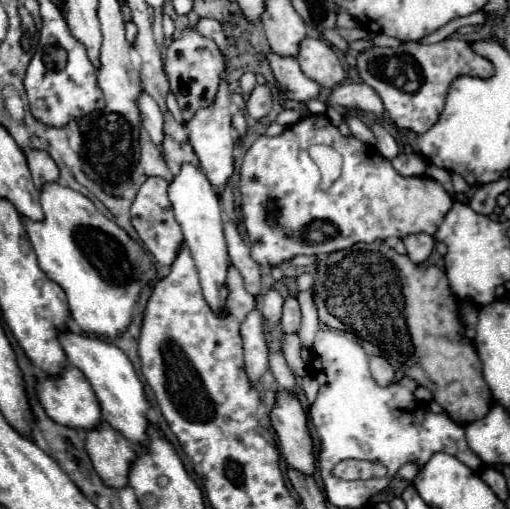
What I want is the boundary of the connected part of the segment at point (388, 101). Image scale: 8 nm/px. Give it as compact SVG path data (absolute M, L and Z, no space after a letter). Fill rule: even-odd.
M447 38L445 42L439 42L439 44L431 44L431 46L423 46L423 44L417 44L417 42L409 42L409 44L403 44L399 48L369 48L365 52L361 52L357 56L357 70L361 74L361 80L365 84L369 84L371 88L375 88L375 92L381 96L383 104L385 104L385 110L391 118L391 122L399 128L399 130L413 130L415 134L423 134L427 132L441 116L441 110L445 106L445 100L447 100L447 90L449 86L453 84L453 80L457 80L459 76L477 76L477 78L491 78L493 76L493 64L479 56L477 52L473 52L471 44L463 42L463 40L455 40L455 38ZM399 54L409 54L413 56L421 70L423 70L423 82L419 86L417 92L409 94L409 92L403 92L403 90L389 90L389 82L385 82L383 78L379 78L377 74L371 72L371 64L377 62L377 60L383 60L383 58L391 58L391 56L399 56Z

